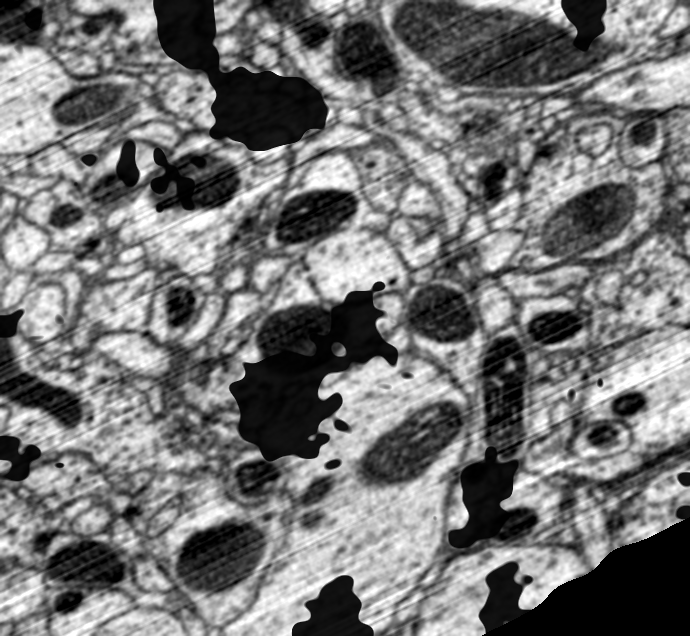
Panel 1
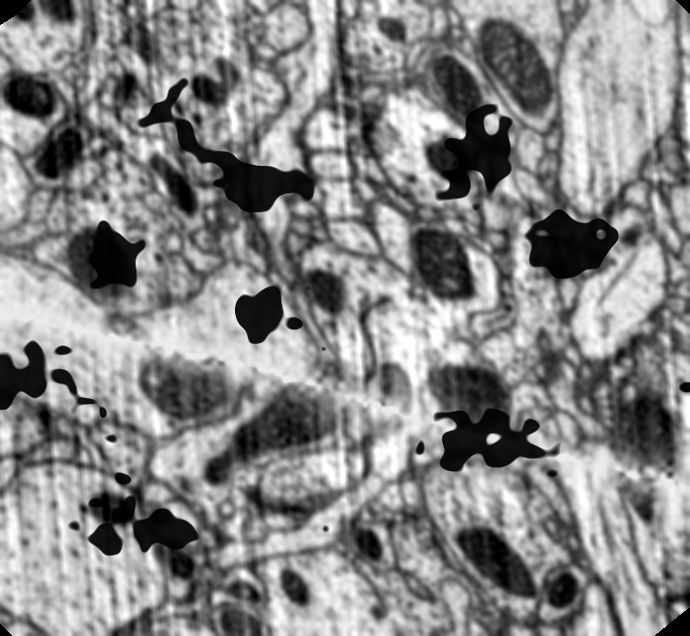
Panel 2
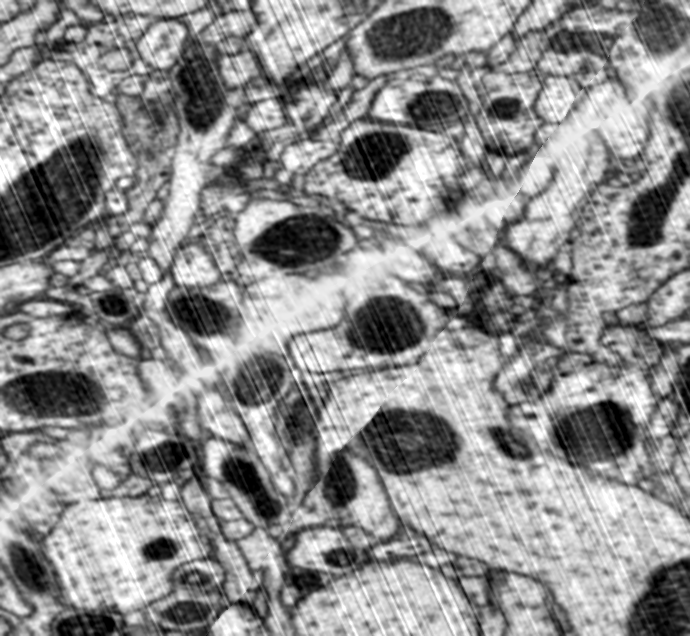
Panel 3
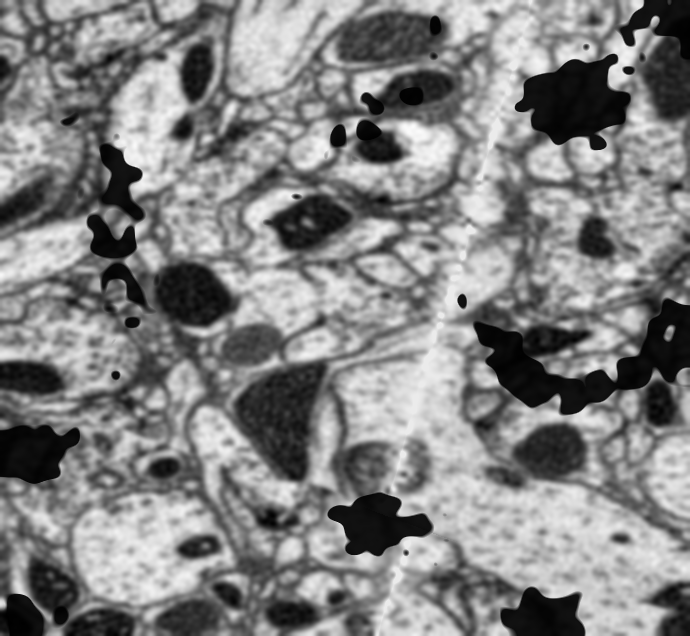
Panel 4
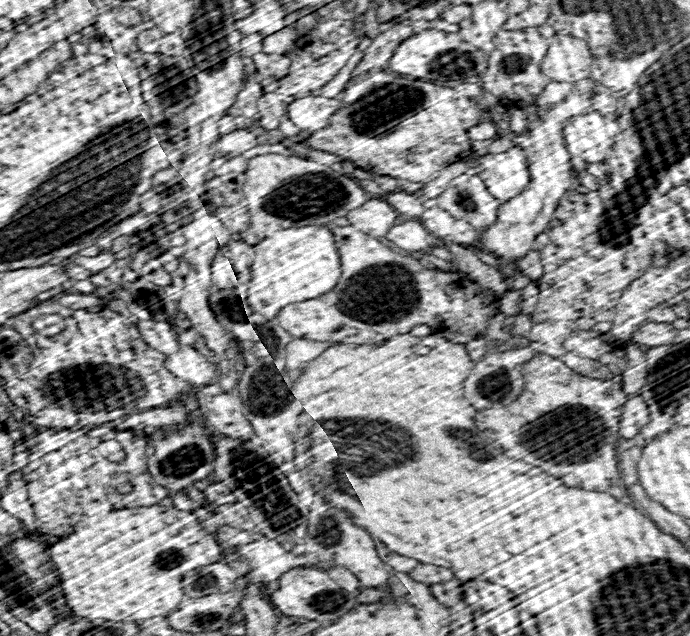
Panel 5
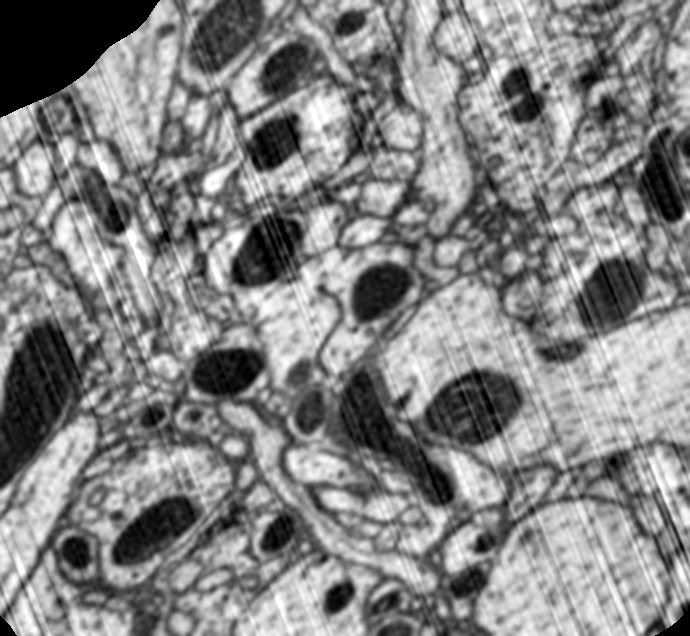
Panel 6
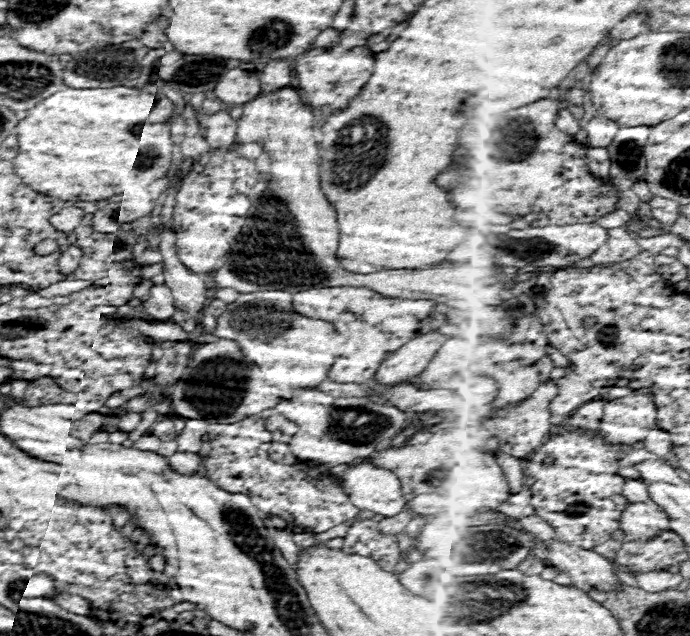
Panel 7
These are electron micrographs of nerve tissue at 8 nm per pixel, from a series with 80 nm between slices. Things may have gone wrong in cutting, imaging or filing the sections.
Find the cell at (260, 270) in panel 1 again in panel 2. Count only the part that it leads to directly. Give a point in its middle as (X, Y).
(392, 229)

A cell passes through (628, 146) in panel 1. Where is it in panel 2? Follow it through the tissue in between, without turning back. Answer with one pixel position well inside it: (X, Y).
(564, 588)

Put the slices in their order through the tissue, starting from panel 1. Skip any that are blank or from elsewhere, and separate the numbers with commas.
1, 5, 3, 6, 2, 4, 7

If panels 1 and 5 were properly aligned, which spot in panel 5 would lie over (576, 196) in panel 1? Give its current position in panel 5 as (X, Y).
(95, 360)

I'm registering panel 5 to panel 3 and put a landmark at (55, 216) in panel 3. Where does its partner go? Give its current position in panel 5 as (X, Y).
(88, 211)

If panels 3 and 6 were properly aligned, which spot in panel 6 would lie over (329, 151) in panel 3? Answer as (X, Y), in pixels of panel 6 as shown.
(234, 163)

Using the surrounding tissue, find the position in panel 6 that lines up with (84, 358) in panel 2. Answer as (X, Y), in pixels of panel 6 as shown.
(583, 397)

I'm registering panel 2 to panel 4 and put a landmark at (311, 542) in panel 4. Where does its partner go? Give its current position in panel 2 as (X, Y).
(214, 495)

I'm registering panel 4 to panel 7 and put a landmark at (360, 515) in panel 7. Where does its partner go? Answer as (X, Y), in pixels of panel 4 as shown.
(293, 132)

